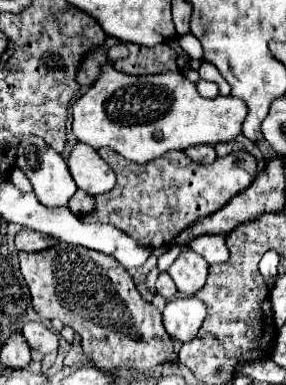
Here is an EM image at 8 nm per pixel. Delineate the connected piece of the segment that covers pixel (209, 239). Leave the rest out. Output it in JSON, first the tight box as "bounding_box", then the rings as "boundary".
{"bounding_box":[189,234,229,264],"boundary":[[[205,234],[189,242],[189,250],[201,254],[209,264],[223,264],[229,258],[223,234]]]}

